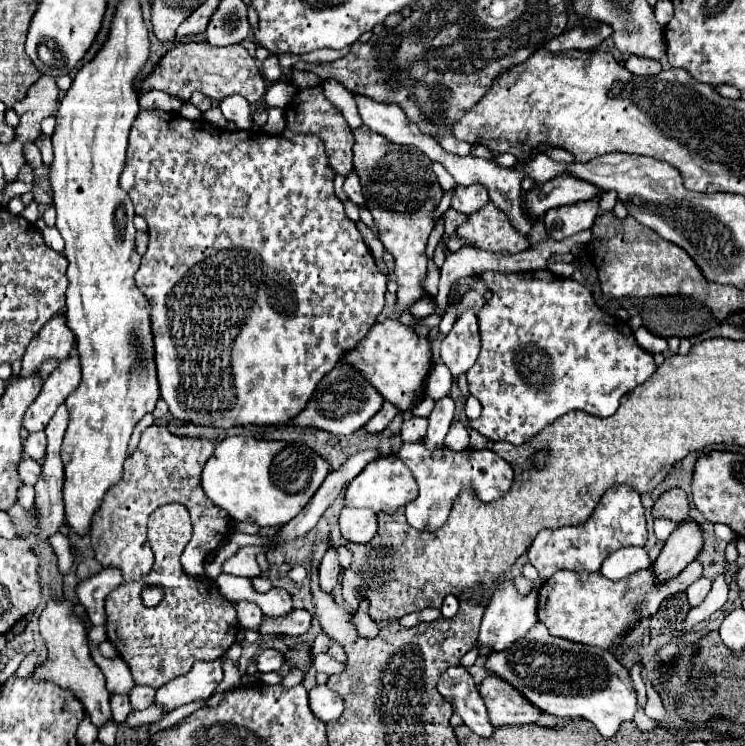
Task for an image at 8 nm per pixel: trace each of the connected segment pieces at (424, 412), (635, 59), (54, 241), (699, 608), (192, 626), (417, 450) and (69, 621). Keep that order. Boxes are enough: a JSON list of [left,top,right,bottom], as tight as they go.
[[413,396,435,418],[624,55,662,75],[36,221,65,253],[684,575,728,625],[106,505,238,689],[400,443,514,531],[34,599,112,729]]

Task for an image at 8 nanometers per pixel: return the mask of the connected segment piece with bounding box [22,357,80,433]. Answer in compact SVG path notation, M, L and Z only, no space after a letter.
M68 357L64 359L58 369L50 373L50 377L44 381L42 391L34 399L34 403L24 413L24 429L28 433L46 429L48 421L56 413L56 409L66 401L66 397L76 391L80 383L80 359Z

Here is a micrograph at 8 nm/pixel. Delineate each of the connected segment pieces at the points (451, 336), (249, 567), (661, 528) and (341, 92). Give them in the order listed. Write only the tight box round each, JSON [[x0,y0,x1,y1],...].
[[440,309,480,379],[222,547,268,577],[654,519,680,541],[322,81,362,129]]

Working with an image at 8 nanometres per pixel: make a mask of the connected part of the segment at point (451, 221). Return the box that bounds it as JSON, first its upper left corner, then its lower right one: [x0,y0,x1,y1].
[444,209,466,237]

